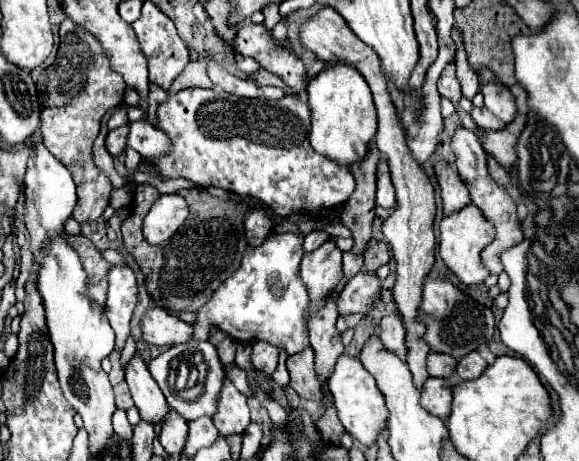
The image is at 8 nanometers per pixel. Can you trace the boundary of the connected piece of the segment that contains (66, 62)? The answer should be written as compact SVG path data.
M67 18L61 22L59 36L61 36L61 44L59 44L57 58L45 72L41 72L41 76L37 80L39 104L41 104L41 116L43 116L41 134L43 134L45 148L71 172L73 182L77 184L77 198L79 200L77 200L73 218L79 222L89 222L89 220L97 220L105 212L105 208L109 206L109 200L111 200L111 192L113 192L109 176L103 170L99 170L93 162L93 140L99 134L99 124L101 124L103 114L109 108L115 108L123 102L125 80L107 62L109 58L105 56L99 40L91 32L87 32L83 26L79 26Z

